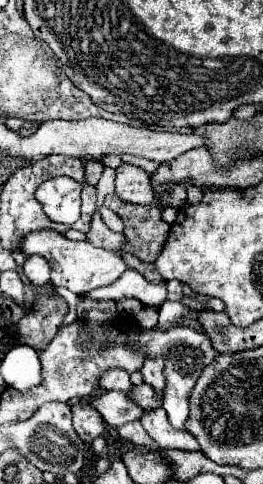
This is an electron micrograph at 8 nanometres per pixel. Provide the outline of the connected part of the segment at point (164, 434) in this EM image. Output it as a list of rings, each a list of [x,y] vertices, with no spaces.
[[[156,408],[152,412],[146,412],[140,420],[142,420],[144,430],[150,434],[150,438],[160,448],[176,448],[176,450],[188,450],[188,452],[198,450],[198,442],[194,440],[192,434],[178,432],[176,428],[172,428],[164,408]]]

